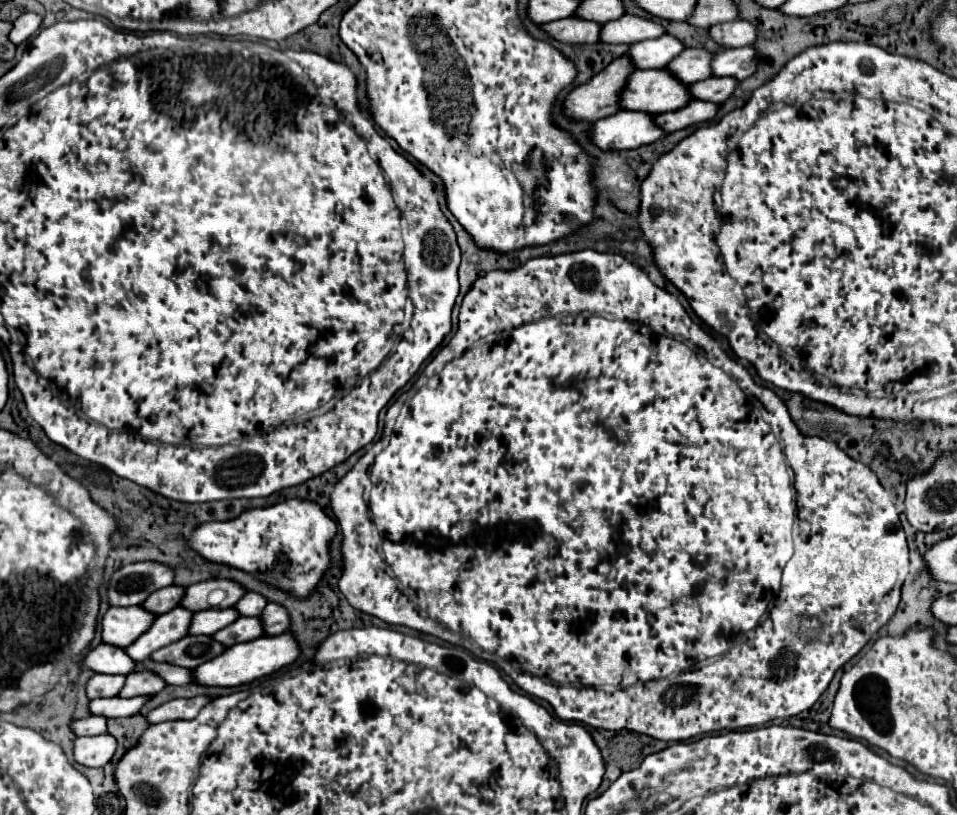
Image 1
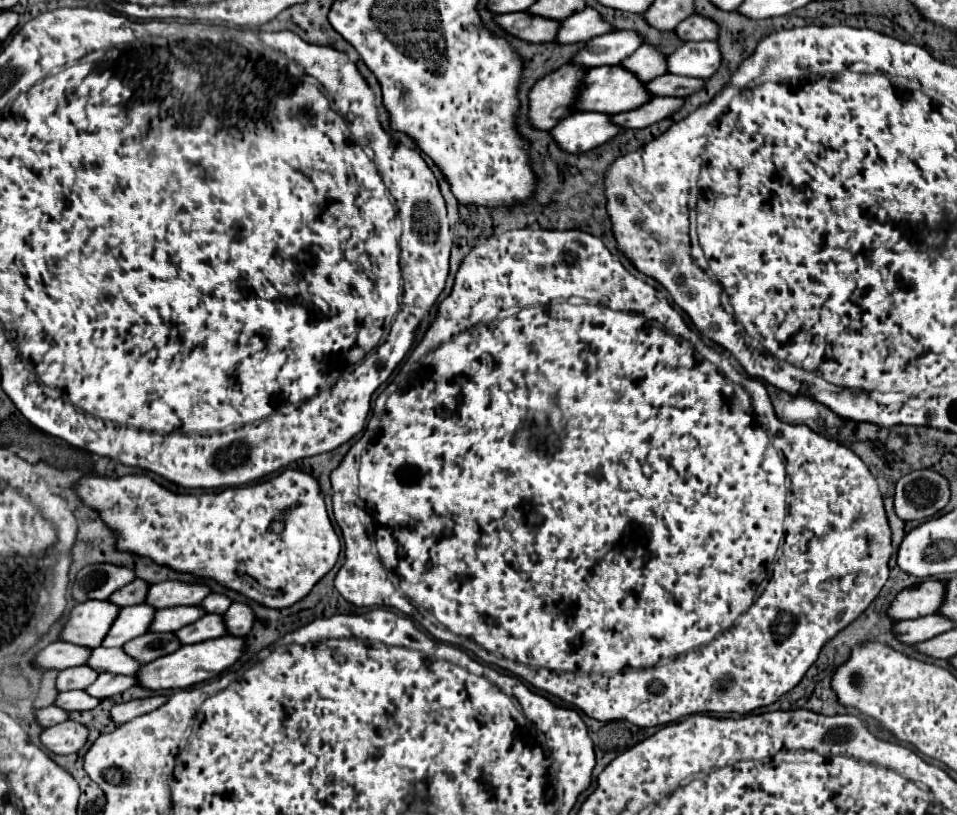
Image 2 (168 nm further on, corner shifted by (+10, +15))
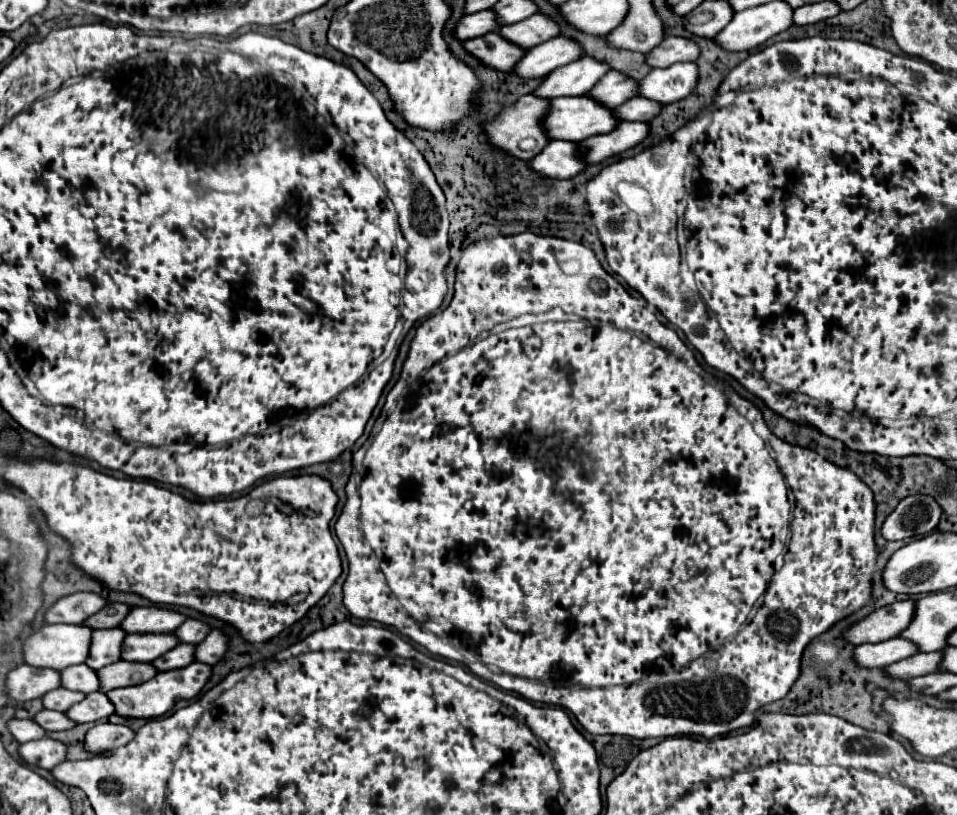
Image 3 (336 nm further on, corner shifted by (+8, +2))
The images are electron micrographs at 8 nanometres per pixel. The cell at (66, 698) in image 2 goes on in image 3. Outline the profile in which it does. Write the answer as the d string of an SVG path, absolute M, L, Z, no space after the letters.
M41 710L33 716L33 722L43 726L45 730L71 730L75 726L75 722L71 722L63 712L55 710Z

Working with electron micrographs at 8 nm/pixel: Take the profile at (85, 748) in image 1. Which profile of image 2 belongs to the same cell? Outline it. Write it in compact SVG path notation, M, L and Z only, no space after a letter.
M63 721L59 725L47 727L41 733L41 741L47 749L51 749L53 753L59 755L71 755L77 753L89 737L89 729L77 721Z

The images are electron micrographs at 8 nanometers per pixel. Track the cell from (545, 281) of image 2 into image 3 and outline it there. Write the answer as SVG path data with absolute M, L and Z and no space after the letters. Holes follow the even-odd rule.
M523 232L523 234L513 234L513 236L497 236L497 238L491 238L491 240L477 240L477 242L469 244L461 252L461 260L457 264L457 280L455 280L453 300L449 302L449 306L445 310L429 316L417 328L415 338L411 340L409 352L411 354L407 354L407 360L405 360L407 366L403 362L401 376L399 376L397 384L393 386L393 390L388 393L382 410L383 417L386 418L387 414L389 414L389 418L383 422L379 434L373 438L373 444L369 446L369 450L365 454L365 460L363 460L363 480L361 480L361 486L359 486L361 508L359 508L357 514L353 514L353 512L349 512L349 506L345 506L343 512L341 512L341 516L339 516L339 520L337 520L337 524L335 524L337 538L343 544L345 556L347 556L347 562L349 562L349 574L347 574L345 584L343 584L343 604L351 612L351 616L355 616L359 620L375 620L375 622L381 622L385 626L393 626L399 634L403 634L403 636L411 638L413 642L419 642L421 646L425 646L433 656L441 656L445 660L461 662L475 676L479 676L483 680L489 680L491 684L499 686L501 690L517 692L517 694L521 694L523 698L527 698L531 702L561 706L561 708L573 712L575 718L579 720L579 724L587 732L591 732L591 734L621 734L621 736L631 736L631 738L637 739L669 738L669 736L713 738L713 736L729 734L729 732L733 732L737 728L749 728L755 722L755 712L761 706L785 698L787 692L791 690L793 682L799 678L801 654L803 654L805 646L815 636L819 636L827 628L831 628L835 622L839 622L841 618L853 614L855 610L859 610L861 606L865 606L871 600L871 576L877 572L875 502L873 502L871 488L865 486L851 470L839 468L839 466L827 462L817 452L813 452L809 448L793 446L793 444L787 444L787 442L781 442L779 438L775 438L769 432L769 428L765 426L765 420L763 420L761 412L749 400L737 396L737 392L731 386L725 384L721 390L729 396L731 404L735 406L733 408L729 404L727 396L721 390L717 390L715 386L711 386L711 384L705 382L705 380L709 380L713 384L719 384L713 376L709 376L697 364L693 352L681 342L681 338L673 330L669 330L665 324L661 324L655 318L655 312L649 306L641 306L637 298L633 298L611 274L607 274L601 268L601 264L595 258L595 254L593 254L591 248L587 248L583 244L577 244L573 240L563 240L563 238L555 238L555 236L537 236L533 232ZM521 252L527 252L529 258L531 258L531 262L525 262L521 258ZM655 448L665 448L663 452L667 452L667 456L655 456L655 452L659 452ZM789 508L791 508L791 542L789 542L789 548L787 548L787 554L785 554L785 564L783 564L781 572L775 572L773 570L773 562L783 552L785 540L787 540L787 534L789 534ZM759 596L763 596L763 606L759 608L759 614L755 614L755 618L735 636L735 632L745 624L745 620L747 620L747 616L749 616L749 612L751 612L751 608L753 608L753 604L757 602Z

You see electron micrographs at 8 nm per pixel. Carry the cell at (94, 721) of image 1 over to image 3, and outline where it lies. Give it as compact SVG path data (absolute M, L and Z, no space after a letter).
M11 718L7 722L7 730L21 744L23 742L29 742L29 740L39 740L39 738L45 736L45 730L41 726L37 726L33 720L17 720L17 718Z

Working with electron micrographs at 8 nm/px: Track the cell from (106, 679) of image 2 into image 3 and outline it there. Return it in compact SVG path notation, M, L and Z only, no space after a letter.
M101 692L87 694L79 704L75 704L67 710L67 718L71 718L75 724L99 722L111 714L113 714L113 704Z

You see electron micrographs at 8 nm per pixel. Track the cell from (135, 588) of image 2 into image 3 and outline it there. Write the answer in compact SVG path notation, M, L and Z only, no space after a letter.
M107 604L107 606L103 606L103 610L99 610L99 614L93 614L83 624L93 626L93 630L97 630L97 628L117 628L119 622L127 616L127 612L129 612L129 606L125 606L125 604Z

